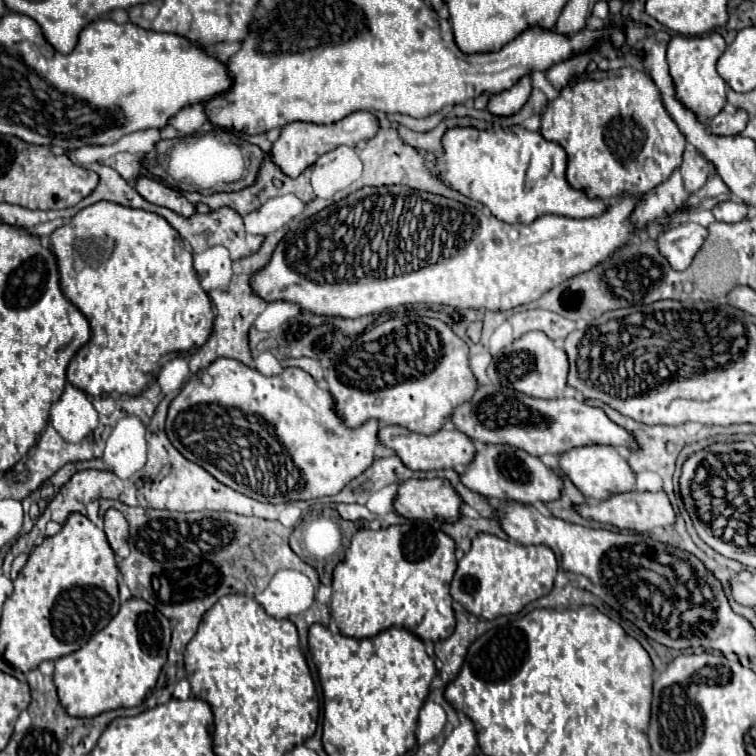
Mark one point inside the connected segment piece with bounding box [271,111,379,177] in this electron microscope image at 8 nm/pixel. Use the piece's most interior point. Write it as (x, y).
(299, 144)

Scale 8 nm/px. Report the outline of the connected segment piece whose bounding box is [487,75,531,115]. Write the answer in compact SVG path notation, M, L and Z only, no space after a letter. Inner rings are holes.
M523 75L511 89L491 95L487 109L493 115L513 115L525 105L529 95L531 95L531 75Z

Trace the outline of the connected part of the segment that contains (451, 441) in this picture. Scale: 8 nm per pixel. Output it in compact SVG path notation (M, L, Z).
M385 425L379 429L377 437L379 437L381 445L393 449L395 455L405 463L405 467L409 467L413 471L461 467L461 465L467 465L475 455L473 441L467 435L463 435L461 431L449 429L449 427L443 427L441 431L435 431L433 435L421 435L421 433L409 431L401 425Z

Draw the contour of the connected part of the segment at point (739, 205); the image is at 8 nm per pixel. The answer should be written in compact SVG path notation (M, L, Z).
M725 201L725 203L717 203L711 211L713 211L713 215L715 215L717 221L737 223L737 221L747 219L749 207L743 201Z

